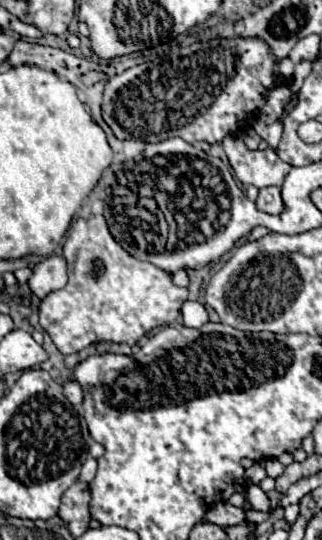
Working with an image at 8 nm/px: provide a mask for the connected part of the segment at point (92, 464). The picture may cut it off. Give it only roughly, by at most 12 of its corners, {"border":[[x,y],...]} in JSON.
{"border":[[94,457],[82,465],[80,481],[90,481],[98,467]]}

